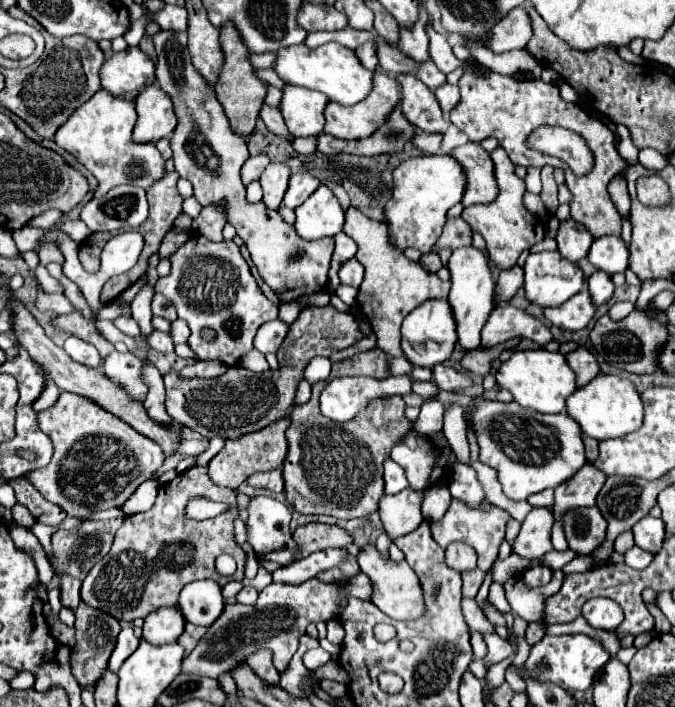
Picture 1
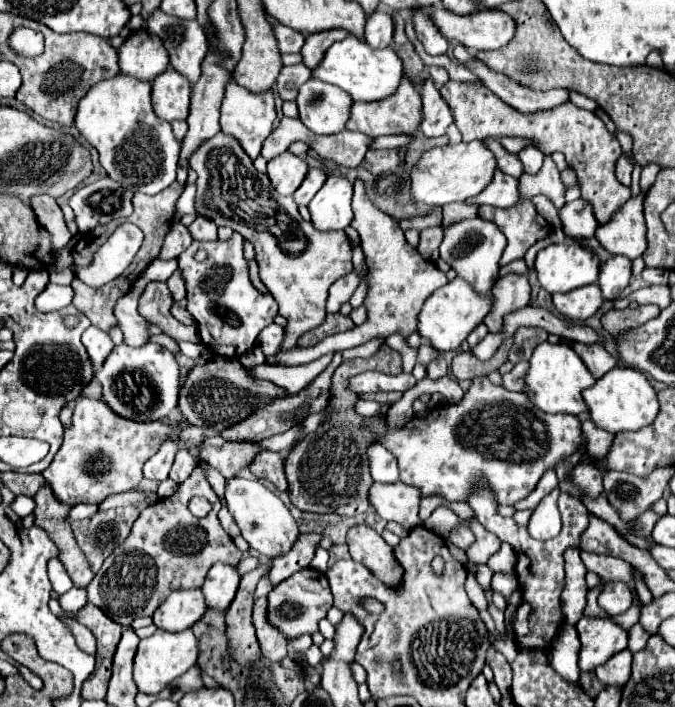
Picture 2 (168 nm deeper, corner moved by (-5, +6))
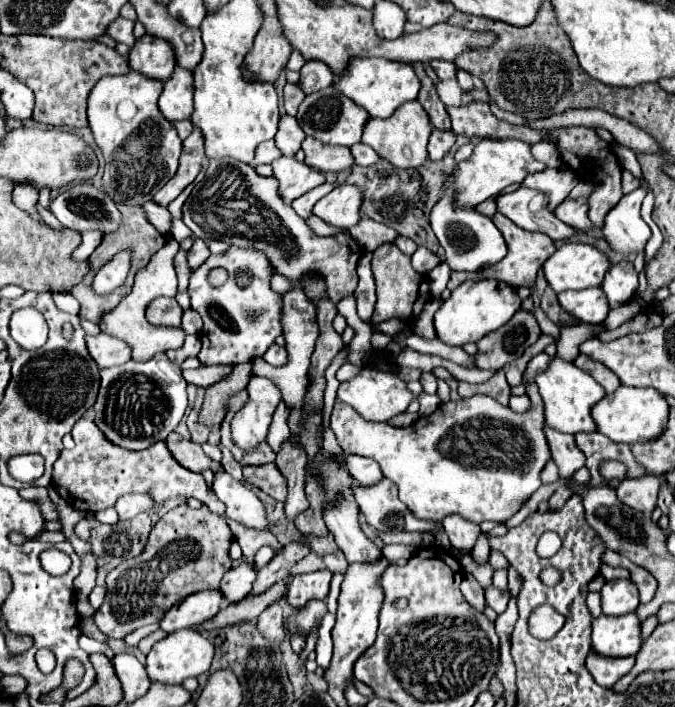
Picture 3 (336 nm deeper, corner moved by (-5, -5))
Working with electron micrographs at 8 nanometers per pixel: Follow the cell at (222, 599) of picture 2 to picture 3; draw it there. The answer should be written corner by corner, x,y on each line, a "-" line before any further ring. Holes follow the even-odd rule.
246,560
224,574
220,590
228,602
238,602
252,592
254,580
256,580
254,564
250,560

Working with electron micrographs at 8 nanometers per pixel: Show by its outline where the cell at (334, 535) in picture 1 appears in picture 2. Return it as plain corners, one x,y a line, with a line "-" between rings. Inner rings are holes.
302,533
288,553
284,553
272,561
272,569
270,569
272,583
278,585
292,573
306,569
312,561
314,551
320,541
322,541
322,535
318,535
318,533

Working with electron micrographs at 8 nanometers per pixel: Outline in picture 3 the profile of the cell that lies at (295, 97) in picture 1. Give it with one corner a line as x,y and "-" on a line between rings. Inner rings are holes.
328,86
324,90
308,94
304,98
304,102
300,104
296,118
298,118
300,128
306,132
306,136
312,136
324,144
338,144
338,146
350,148
350,146
360,142
364,124
368,122
370,114
362,106
354,104
350,98
342,96
334,86
-
330,102
332,102
332,108
330,108

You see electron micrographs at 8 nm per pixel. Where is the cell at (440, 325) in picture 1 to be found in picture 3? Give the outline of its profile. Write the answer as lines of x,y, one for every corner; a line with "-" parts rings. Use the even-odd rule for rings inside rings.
486,278
486,280
466,280
458,288
452,290
450,298
442,302
440,310
434,316
436,334
442,342
450,346
462,346
466,342
478,342
488,332
498,330
504,326
514,312
520,308
520,296
514,286
502,284
500,280

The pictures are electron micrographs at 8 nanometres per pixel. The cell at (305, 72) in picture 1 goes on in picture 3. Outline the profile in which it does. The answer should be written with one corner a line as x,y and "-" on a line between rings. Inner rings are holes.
352,58
344,76
336,78
334,88
338,88
344,96
366,108
372,118
388,118
404,102
416,100
420,92
420,80
414,68
404,62
394,62
386,58

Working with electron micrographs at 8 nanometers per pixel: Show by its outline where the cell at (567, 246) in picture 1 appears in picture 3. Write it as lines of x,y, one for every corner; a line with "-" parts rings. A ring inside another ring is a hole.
566,198
556,210
554,214
574,226
576,230
582,230
582,232
588,232
588,230
594,230
594,224
590,224
588,220
588,202
586,198

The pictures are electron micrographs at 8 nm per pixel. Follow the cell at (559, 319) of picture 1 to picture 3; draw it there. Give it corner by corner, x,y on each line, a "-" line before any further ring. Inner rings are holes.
588,288
582,292
560,292
558,294
560,306
570,314
576,316
580,322
600,324
608,316
608,300
602,288

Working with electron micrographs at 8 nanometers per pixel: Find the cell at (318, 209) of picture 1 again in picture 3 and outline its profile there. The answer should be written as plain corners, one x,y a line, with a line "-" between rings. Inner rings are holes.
340,184
322,200
316,202
314,214
332,226
350,230
360,220
362,200
364,200
364,192
360,186

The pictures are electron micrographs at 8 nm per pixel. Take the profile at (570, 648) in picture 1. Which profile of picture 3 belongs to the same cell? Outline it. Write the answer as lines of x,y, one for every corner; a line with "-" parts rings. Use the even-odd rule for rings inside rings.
636,612
630,616
600,616
592,622
592,648
602,656
634,656
642,644
640,638
640,618

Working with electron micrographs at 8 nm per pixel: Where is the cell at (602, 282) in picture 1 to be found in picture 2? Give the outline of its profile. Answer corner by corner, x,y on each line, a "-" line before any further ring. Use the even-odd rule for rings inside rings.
610,257
606,263
602,263
598,285
602,289
604,299
616,299
626,289
630,279
630,261
626,257

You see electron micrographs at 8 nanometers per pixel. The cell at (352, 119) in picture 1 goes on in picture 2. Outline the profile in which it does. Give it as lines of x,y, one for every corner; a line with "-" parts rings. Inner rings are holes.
404,75
394,97
386,97
382,101
374,103
352,103
350,107
350,121
346,123
348,131
360,131
370,137
380,135
398,135
398,133
410,133
414,135
422,119
422,101
418,89
412,85
412,81

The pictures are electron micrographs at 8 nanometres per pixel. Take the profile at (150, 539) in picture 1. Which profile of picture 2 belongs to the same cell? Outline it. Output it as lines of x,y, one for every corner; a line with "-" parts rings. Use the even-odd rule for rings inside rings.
198,465
172,497
160,499
140,513
126,541
106,557
92,583
86,587
88,603
98,605
122,627
130,627
136,617
152,615
172,591
202,587
204,577
214,563
220,561
236,567
242,553
220,527
216,517
218,505
218,495
206,479
206,471
-
194,495
206,497
212,503
212,511
206,517
190,513
188,503

